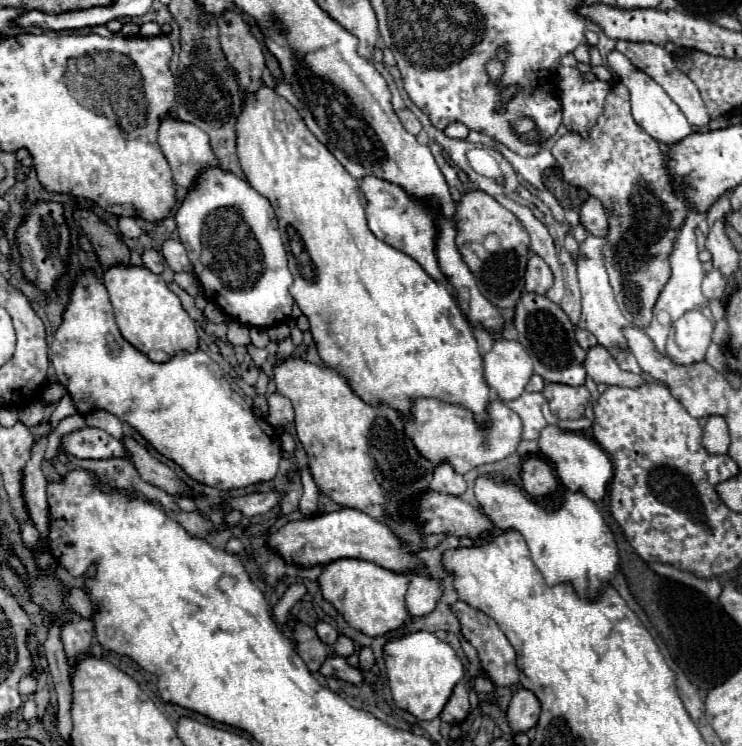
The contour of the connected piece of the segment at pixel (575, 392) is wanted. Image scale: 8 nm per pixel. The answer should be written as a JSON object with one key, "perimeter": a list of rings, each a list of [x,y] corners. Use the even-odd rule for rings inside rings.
{"perimeter":[[[546,384],[542,394],[550,402],[550,408],[558,418],[582,418],[584,408],[590,400],[586,386],[574,388],[566,384]]]}

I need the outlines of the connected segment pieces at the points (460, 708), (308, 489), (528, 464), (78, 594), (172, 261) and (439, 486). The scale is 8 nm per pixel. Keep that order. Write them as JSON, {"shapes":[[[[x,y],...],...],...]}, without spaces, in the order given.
{"shapes":[[[[460,680],[454,688],[452,694],[444,706],[444,710],[440,712],[440,718],[444,722],[462,722],[468,716],[470,710],[470,702],[468,702],[468,684],[466,680]]],[[[302,468],[302,484],[304,484],[304,496],[300,498],[300,506],[298,510],[308,516],[308,514],[320,514],[320,490],[318,486],[314,484],[314,480],[310,478],[310,472],[308,468]]],[[[532,456],[532,458],[524,460],[522,482],[524,482],[524,490],[530,492],[534,498],[552,494],[554,500],[558,500],[558,492],[556,492],[558,482],[556,482],[556,476],[554,476],[550,464],[544,458]]],[[[70,590],[70,596],[68,596],[68,602],[70,602],[70,606],[74,608],[74,612],[78,612],[80,616],[84,616],[84,618],[92,618],[92,614],[94,614],[94,606],[92,606],[92,602],[90,602],[90,598],[88,598],[88,594],[84,592],[84,590]]],[[[166,240],[162,246],[162,256],[174,272],[192,272],[192,264],[186,256],[186,250],[178,240]]],[[[442,462],[432,472],[432,490],[444,492],[444,494],[462,494],[466,490],[466,482],[448,462]]]]}

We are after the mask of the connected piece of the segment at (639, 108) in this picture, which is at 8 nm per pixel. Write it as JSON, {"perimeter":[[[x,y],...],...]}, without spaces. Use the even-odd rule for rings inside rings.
{"perimeter":[[[612,50],[608,54],[608,64],[610,68],[620,76],[620,80],[624,82],[624,86],[630,90],[630,100],[632,100],[632,116],[634,120],[658,142],[674,144],[684,140],[688,134],[692,134],[692,128],[686,120],[686,116],[682,114],[682,110],[672,102],[672,98],[664,92],[664,88],[660,84],[656,84],[646,72],[642,72],[640,68],[636,68],[624,54],[620,54],[618,50]]]}

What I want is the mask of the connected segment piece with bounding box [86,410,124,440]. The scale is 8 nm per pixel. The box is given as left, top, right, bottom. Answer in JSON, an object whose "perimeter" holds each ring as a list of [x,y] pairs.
{"perimeter":[[[98,410],[98,412],[90,414],[90,416],[86,416],[86,422],[88,422],[88,426],[98,426],[98,428],[106,430],[110,436],[114,436],[118,440],[124,438],[124,434],[122,434],[122,422],[114,414],[110,414],[106,410]]]}

